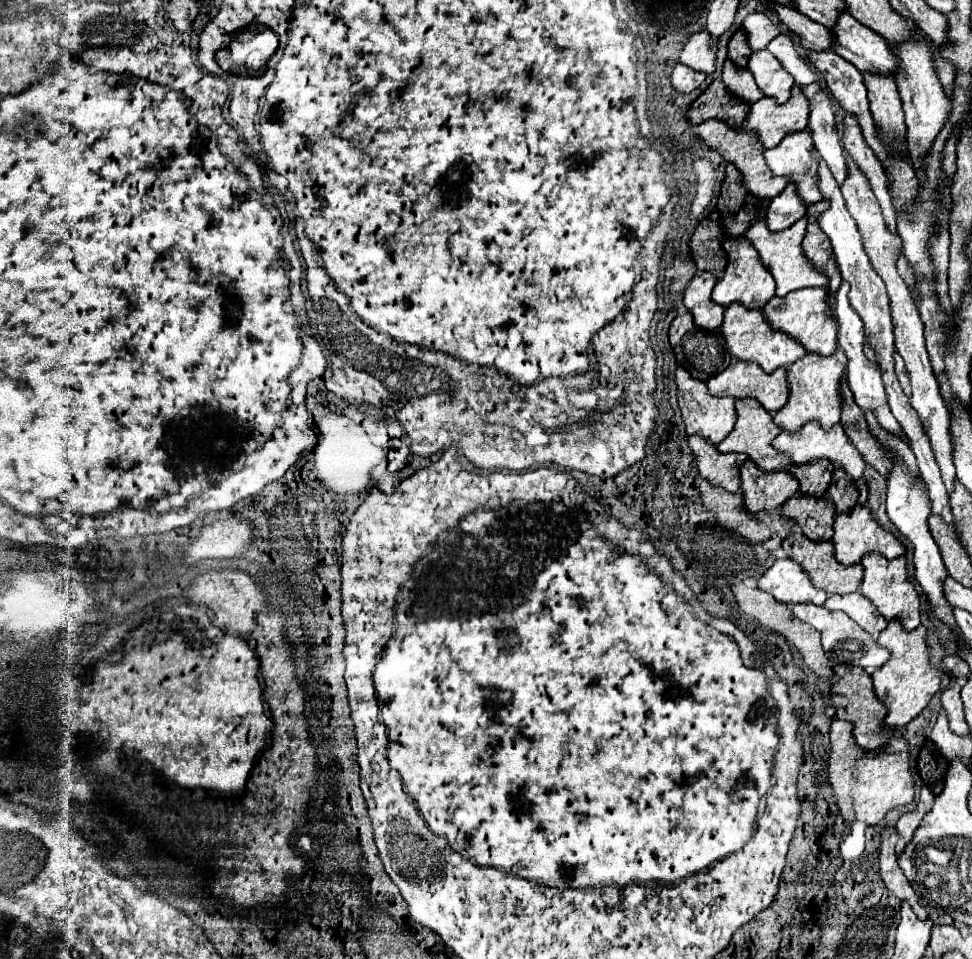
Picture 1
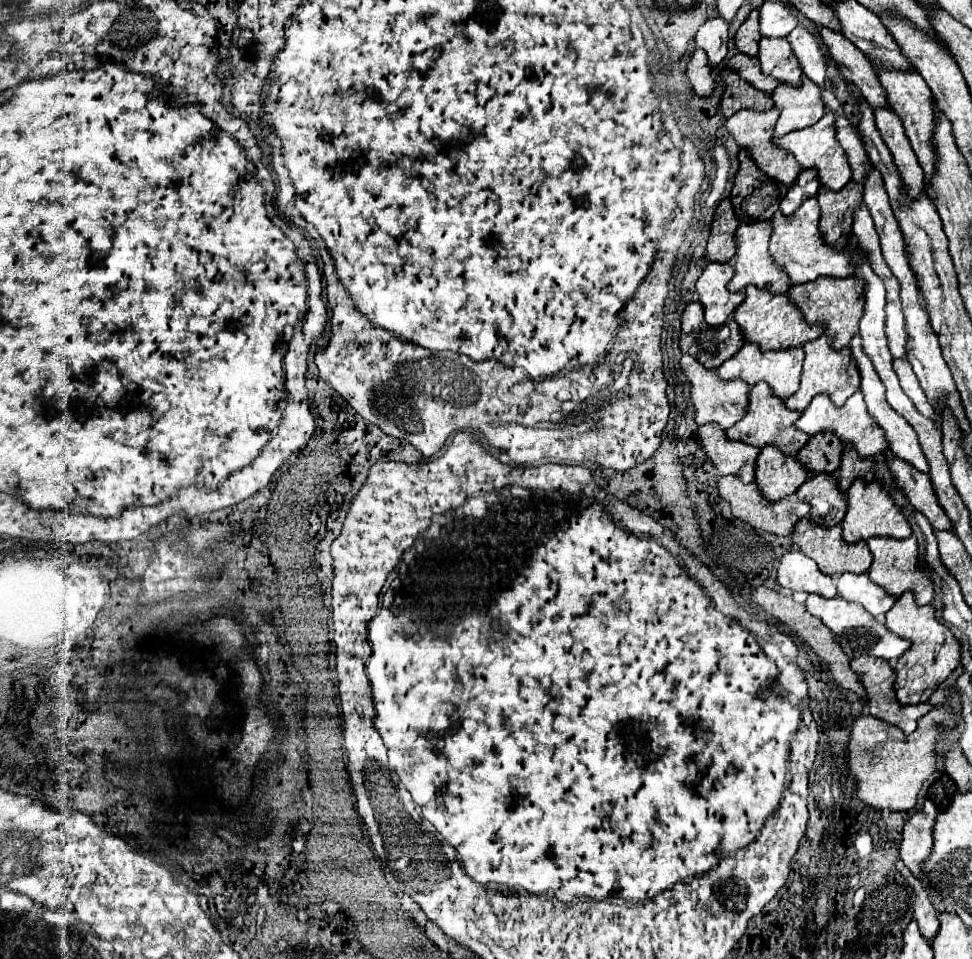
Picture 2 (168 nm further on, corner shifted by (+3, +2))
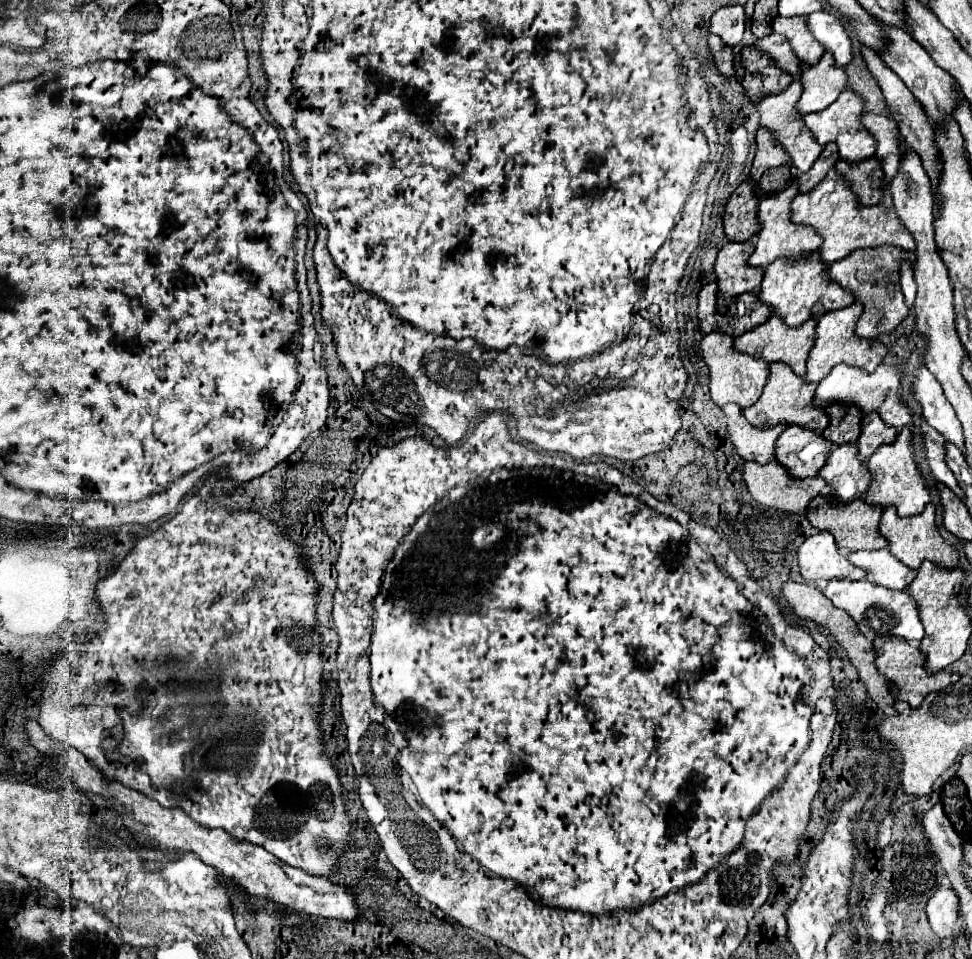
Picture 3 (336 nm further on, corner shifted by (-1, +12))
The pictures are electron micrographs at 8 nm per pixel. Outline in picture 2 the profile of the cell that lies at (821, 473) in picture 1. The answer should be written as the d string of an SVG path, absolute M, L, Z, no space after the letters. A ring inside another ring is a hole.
M830 432L816 434L798 452L798 460L810 472L826 472L826 474L834 474L838 470L840 456L842 456L842 442L838 442L836 434Z

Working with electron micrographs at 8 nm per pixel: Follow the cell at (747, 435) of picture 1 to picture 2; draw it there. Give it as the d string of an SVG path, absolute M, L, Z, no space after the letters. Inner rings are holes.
M758 382L752 386L750 392L750 406L748 412L744 414L742 420L738 420L730 430L726 430L728 438L732 440L740 440L758 448L764 446L778 446L784 454L798 454L798 450L808 442L808 434L802 434L800 430L794 430L794 422L802 416L802 412L798 410L786 410L786 404L782 398L778 398L770 386L766 386L766 382Z

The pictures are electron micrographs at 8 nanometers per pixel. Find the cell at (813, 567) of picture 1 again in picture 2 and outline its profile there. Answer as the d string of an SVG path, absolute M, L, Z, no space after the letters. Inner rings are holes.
M802 518L794 532L792 532L792 542L796 548L800 548L802 552L806 552L818 566L824 574L828 576L838 576L838 574L844 574L844 572L854 572L854 574L862 574L862 572L868 572L870 568L870 550L866 546L866 542L856 542L854 546L850 546L848 542L842 542L842 526L832 526L832 528L824 528L824 526L818 526L812 518ZM840 542L842 542L842 552L840 552Z

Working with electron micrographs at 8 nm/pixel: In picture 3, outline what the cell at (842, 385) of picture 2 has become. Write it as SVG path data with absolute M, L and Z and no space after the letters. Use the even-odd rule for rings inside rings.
M852 304L850 308L842 308L838 312L828 312L822 316L822 320L818 320L814 346L806 362L806 382L820 382L836 364L848 364L864 372L874 372L874 368L888 356L888 348L880 340L854 336L854 320L858 320L858 304Z

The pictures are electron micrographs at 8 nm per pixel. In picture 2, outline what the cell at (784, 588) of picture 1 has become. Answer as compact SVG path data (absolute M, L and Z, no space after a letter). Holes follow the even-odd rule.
M790 550L780 558L778 584L794 592L796 590L818 592L826 598L834 598L838 594L834 586L834 578L822 574L818 564L800 550Z

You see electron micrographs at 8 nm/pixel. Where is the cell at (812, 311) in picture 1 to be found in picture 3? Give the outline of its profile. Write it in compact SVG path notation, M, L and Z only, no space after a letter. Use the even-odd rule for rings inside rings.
M878 248L876 252L852 252L850 256L836 260L828 266L828 278L840 284L844 290L848 290L854 296L854 302L860 302L864 308L854 328L856 336L876 338L882 334L890 334L906 316L906 304L902 300L902 292L898 292L898 296L890 300L888 292L882 286L882 282L886 282L886 272L890 272L890 276L894 276L894 282L898 284L898 260L902 256L910 256L914 262L912 252L898 252L898 248Z

